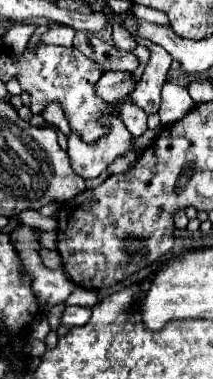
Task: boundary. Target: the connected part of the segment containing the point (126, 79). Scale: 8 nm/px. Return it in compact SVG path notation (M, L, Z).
M104 73L102 79L96 85L98 95L104 101L120 101L120 97L126 97L132 93L132 89L136 89L138 81L132 79L132 73Z

